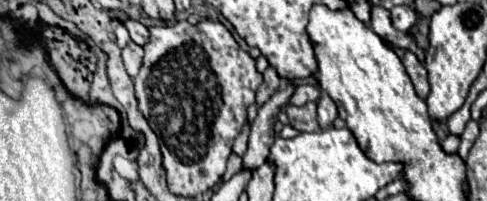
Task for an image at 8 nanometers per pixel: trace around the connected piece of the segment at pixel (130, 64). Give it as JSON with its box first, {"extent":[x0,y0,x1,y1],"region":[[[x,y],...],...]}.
{"extent":[122,43,144,79],"region":[[[128,43],[124,49],[122,49],[122,57],[124,57],[124,65],[126,65],[126,71],[128,75],[134,79],[138,75],[138,69],[142,65],[142,55],[144,51],[140,49],[140,45],[136,43]]]}

